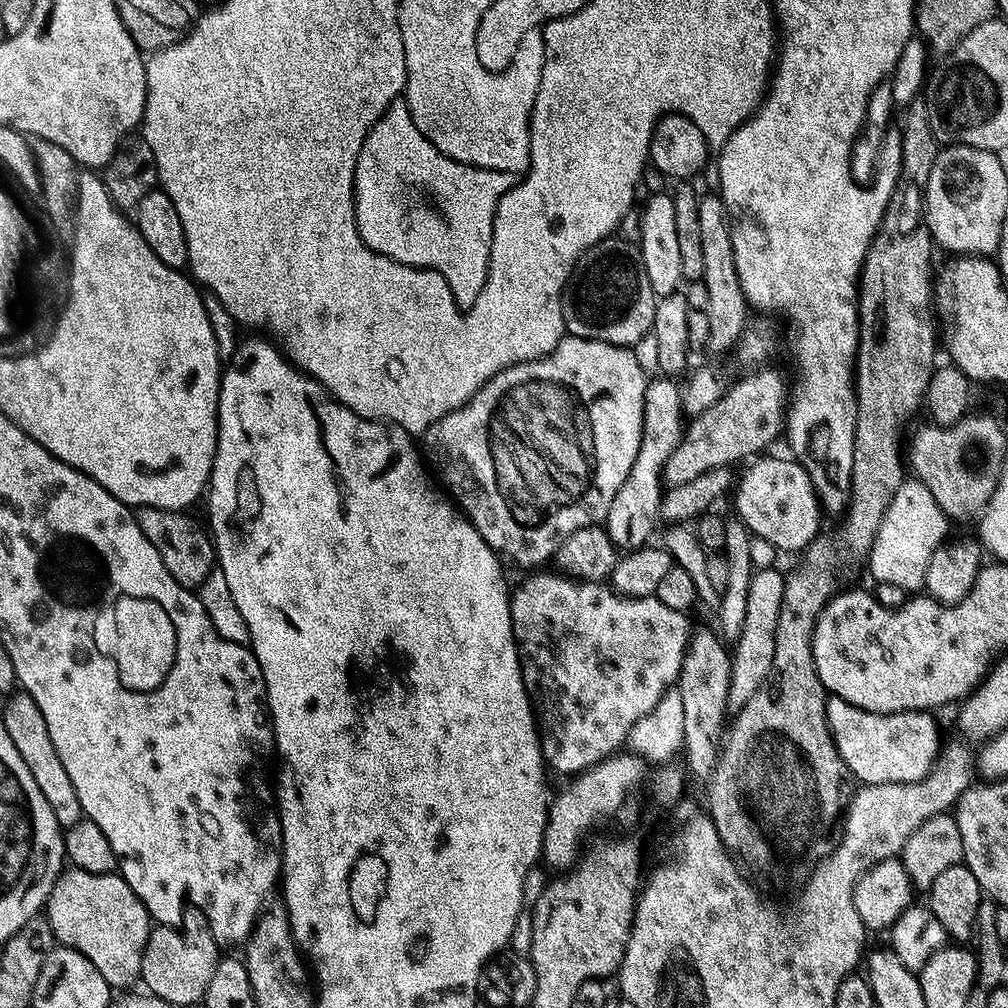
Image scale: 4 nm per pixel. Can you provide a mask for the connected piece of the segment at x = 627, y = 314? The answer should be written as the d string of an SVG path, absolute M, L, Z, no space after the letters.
M600 240L582 253L564 287L562 318L567 335L636 346L652 331L657 299L654 290L650 290L639 247L631 240Z

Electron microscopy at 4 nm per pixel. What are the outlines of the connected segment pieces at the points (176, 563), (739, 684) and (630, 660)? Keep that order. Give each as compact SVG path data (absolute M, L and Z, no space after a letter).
M140 506L135 509L134 515L142 534L146 534L150 546L158 550L166 570L170 570L172 577L183 588L199 589L200 584L206 582L207 576L218 564L216 550L205 525L201 521L200 525L194 517L188 516L192 514L184 510L175 512L154 506Z
M779 567L762 568L753 571L752 581L746 594L746 622L742 626L742 634L734 642L732 657L732 681L728 695L729 709L739 710L758 694L758 690L766 682L770 674L770 666L774 666L774 632L778 630L778 610L782 610L782 590L784 589L785 573Z
M540 572L528 577L516 590L511 593L511 620L513 636L516 639L517 651L520 653L520 673L524 679L524 688L532 701L534 715L540 737L540 752L544 755L545 765L556 772L572 772L579 774L587 768L593 768L607 756L619 753L625 747L630 730L638 718L650 714L654 706L662 698L662 694L673 687L680 679L682 662L688 649L688 616L678 610L670 610L670 606L662 606L655 596L642 598L621 598L620 594L609 585L599 581L578 581L560 572Z

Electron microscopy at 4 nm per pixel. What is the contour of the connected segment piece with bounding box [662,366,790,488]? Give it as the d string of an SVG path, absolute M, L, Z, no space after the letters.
M768 367L749 371L752 373L742 377L733 388L729 387L718 398L718 402L710 406L710 410L702 410L702 414L687 421L684 439L664 463L662 480L668 488L682 486L699 478L701 474L706 474L706 470L728 468L739 460L747 461L771 449L768 447L779 436L781 439L786 428L786 405L790 400L790 388L787 383L784 385L784 376L778 369Z

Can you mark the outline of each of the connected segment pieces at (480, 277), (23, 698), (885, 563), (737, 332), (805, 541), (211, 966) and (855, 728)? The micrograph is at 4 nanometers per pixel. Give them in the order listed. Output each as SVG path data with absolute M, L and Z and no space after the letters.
M397 98L394 102L390 102L388 111L385 112L379 122L368 131L366 138L362 142L362 150L358 154L358 162L354 170L354 190L352 191L352 196L356 199L356 229L362 238L362 242L366 246L370 246L370 250L374 250L378 254L382 254L391 260L397 260L399 264L410 264L413 268L429 268L432 272L442 274L442 278L450 286L452 297L455 298L457 306L459 306L461 310L467 310L474 306L474 302L478 302L478 294L482 294L482 290L488 284L488 267L494 255L492 250L492 235L494 234L494 222L496 221L496 207L503 196L505 196L509 190L515 188L517 183L517 177L513 175L513 173L503 172L502 170L475 168L474 166L463 164L439 152L439 150L420 133L418 126L414 126L414 118L410 118L408 103L402 98Z
M17 690L7 697L4 704L4 716L2 723L6 726L6 734L10 734L10 742L14 742L18 754L22 754L22 762L26 762L30 774L34 774L34 782L38 782L38 790L50 802L50 810L54 810L54 818L58 818L61 829L66 830L74 826L84 816L82 806L78 802L78 790L74 790L74 782L70 782L70 774L66 774L66 766L62 766L62 758L58 758L58 750L54 750L54 742L50 739L50 729L46 727L46 718L42 718L42 710L38 710L38 702L30 698L30 694L23 690Z
M905 479L904 484L898 486L898 494L894 494L894 502L890 502L890 510L886 510L886 518L882 518L882 526L878 526L878 538L874 538L872 553L866 561L867 571L872 571L874 579L881 580L884 584L893 584L896 588L923 589L928 562L934 550L949 535L948 527L950 521L938 506L938 502L934 502L928 487L918 479Z
M719 194L700 196L698 202L698 230L702 234L702 262L706 265L702 283L710 298L710 338L707 351L729 352L740 342L740 336L749 325L748 299L742 294L742 282L738 278L738 266L734 266L734 246L732 227L728 221L728 211L724 199Z
M764 454L753 459L747 465L749 468L745 470L744 477L741 480L739 477L734 488L737 512L735 515L740 522L745 524L751 535L766 538L766 541L772 543L781 553L793 552L793 554L799 554L808 547L811 540L821 535L820 512L822 513L822 500L818 495L817 485L816 488L812 485L811 474L804 469L807 467L799 459L787 458L788 460L783 460L780 456L768 455L772 454Z
M156 926L148 935L148 941L142 954L142 966L140 967L140 980L145 984L147 991L153 996L170 1002L173 1006L180 1004L199 1005L206 994L206 986L210 986L210 978L214 978L214 970L218 959L218 945L211 935L200 932L179 932L176 926Z
M829 695L826 706L826 718L836 743L840 757L844 759L844 767L860 779L861 785L865 784L913 784L932 773L932 765L936 763L942 749L940 732L936 729L935 715L927 711L922 712L891 712L878 714L867 712L842 698Z

